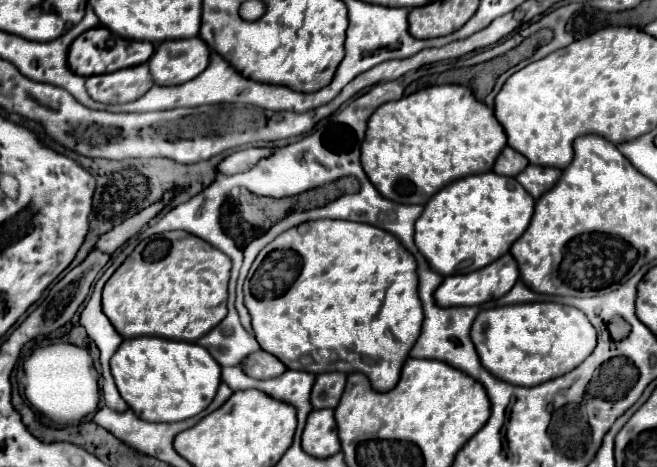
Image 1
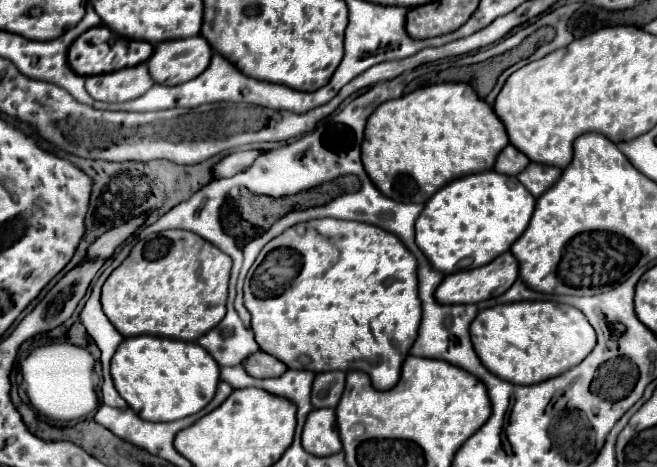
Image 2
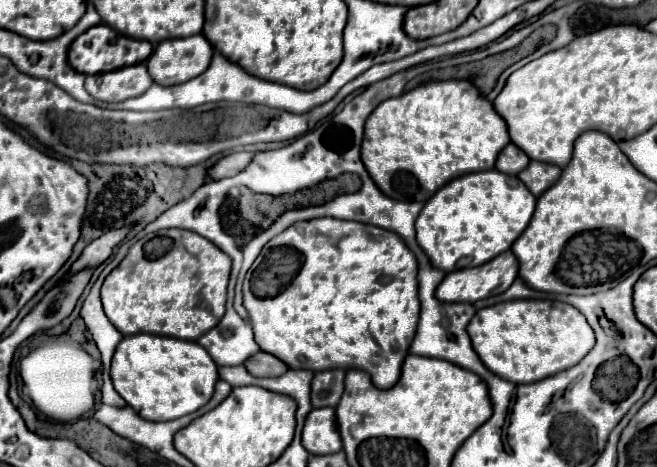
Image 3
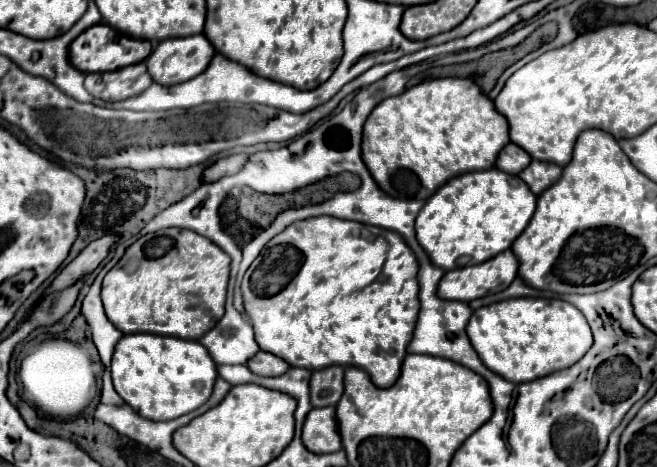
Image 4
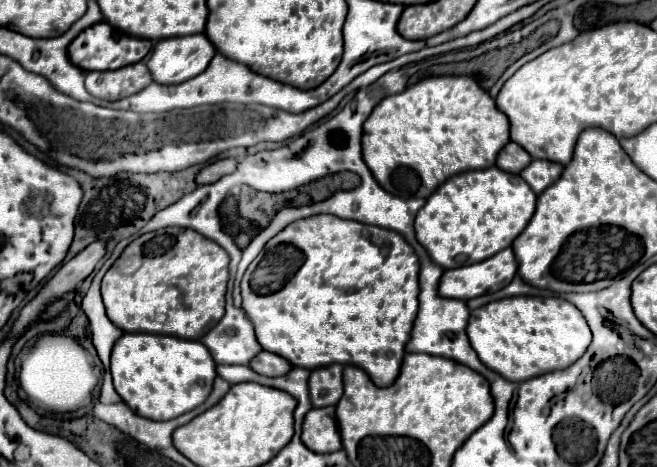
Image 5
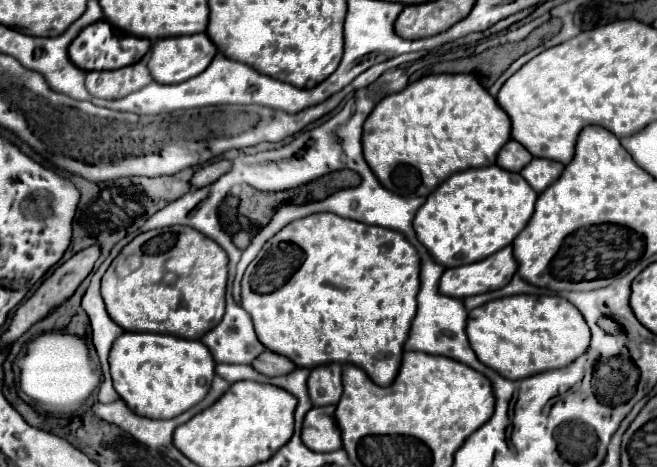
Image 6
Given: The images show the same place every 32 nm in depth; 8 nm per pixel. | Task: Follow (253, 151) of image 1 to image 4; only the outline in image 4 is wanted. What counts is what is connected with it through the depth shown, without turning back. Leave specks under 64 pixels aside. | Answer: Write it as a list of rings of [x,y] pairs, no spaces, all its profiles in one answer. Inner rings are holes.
[[[232,154],[226,158],[220,158],[216,164],[212,164],[210,168],[204,170],[204,182],[216,182],[224,176],[232,176],[236,174],[248,160],[248,154]]]

